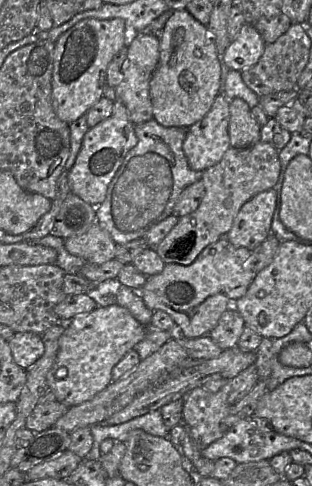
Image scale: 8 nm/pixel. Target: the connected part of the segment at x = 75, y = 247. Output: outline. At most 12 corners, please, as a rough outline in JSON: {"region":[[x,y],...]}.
{"region":[[95,222],[64,239],[66,250],[87,263],[115,259],[116,243]]}

